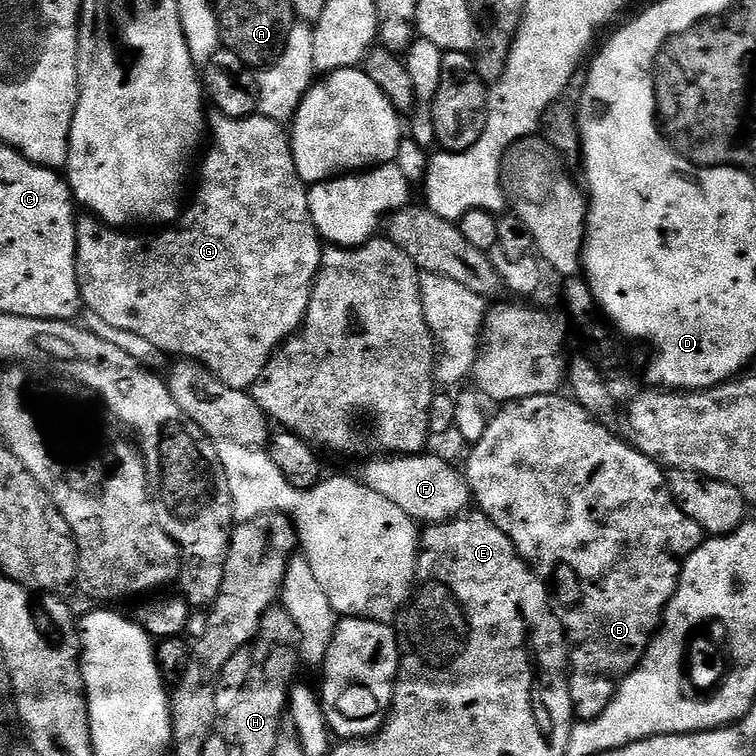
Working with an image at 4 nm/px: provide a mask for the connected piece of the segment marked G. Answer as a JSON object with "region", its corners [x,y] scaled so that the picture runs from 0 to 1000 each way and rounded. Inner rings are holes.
{"region":[[[295,151],[287,155],[278,164],[279,184],[282,180],[286,187],[275,202],[269,202],[270,218],[265,222],[265,250],[259,254],[259,271],[255,275],[245,274],[235,295],[208,306],[212,307],[208,312],[179,312],[175,308],[179,306],[160,304],[122,283],[112,284],[112,291],[110,287],[101,299],[101,349],[106,362],[110,401],[115,406],[118,402],[134,418],[138,429],[190,443],[224,472],[263,476],[299,511],[328,516],[344,501],[349,485],[354,483],[354,475],[365,462],[401,435],[402,423],[407,419],[407,406],[413,399],[413,382],[418,378],[418,366],[422,365],[429,347],[431,323],[413,291],[407,271],[409,245],[392,228],[382,171],[372,160],[343,151],[323,153],[319,159],[308,159]]]}

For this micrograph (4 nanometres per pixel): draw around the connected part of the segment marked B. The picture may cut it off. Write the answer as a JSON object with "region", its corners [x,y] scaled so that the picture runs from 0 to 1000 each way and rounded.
{"region":[[[746,521],[702,524],[668,533],[663,538],[667,541],[656,552],[652,549],[647,554],[638,579],[623,589],[624,599],[619,603],[616,628],[624,643],[628,663],[632,667],[635,664],[634,676],[656,689],[660,698],[672,708],[683,729],[694,741],[705,747],[716,746],[720,751],[741,751],[735,757],[735,772],[741,776],[747,796],[751,798],[751,810],[739,811],[741,821],[746,824],[750,851],[754,853],[751,911],[757,919],[761,946],[769,954],[774,954],[796,944],[807,934],[810,925],[815,922],[820,903],[847,881],[847,872],[852,869],[852,861],[857,857],[860,844],[868,840],[884,799],[892,791],[896,778],[899,776],[899,755],[905,753],[905,743],[923,721],[931,718],[934,705],[918,685],[905,679],[899,665],[889,657],[880,620],[869,610],[862,608],[854,599],[845,598],[829,581],[819,582],[799,562],[803,560],[795,558],[769,534],[762,533],[761,528],[747,524]]]}

